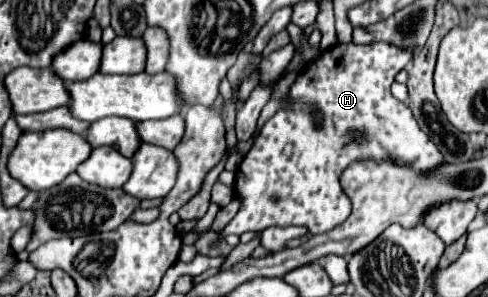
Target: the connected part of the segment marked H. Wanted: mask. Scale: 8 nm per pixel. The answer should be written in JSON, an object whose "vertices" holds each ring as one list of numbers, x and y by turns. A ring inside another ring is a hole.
{"vertices":[[387,43,335,45,331,51,323,53,321,59,315,61,321,63,321,67,311,65,311,71,307,71,311,81,295,81,291,85,291,109,277,111,261,127,249,153,243,157,235,175,235,189,243,203,233,221,221,231,221,237,231,233,241,235,245,231,257,233,271,225,307,225,309,233,325,233,327,229,333,229,351,213,347,195,341,191,339,185,339,173,359,157,387,157,411,165,419,171,429,171,437,165,443,165,443,155,439,153,435,143,431,143,429,137,419,129,411,109,391,95,391,83,395,81,395,75,409,61,411,53,407,53,405,49,395,49,395,45],[309,105,315,105,323,111,321,127,313,125]]}

